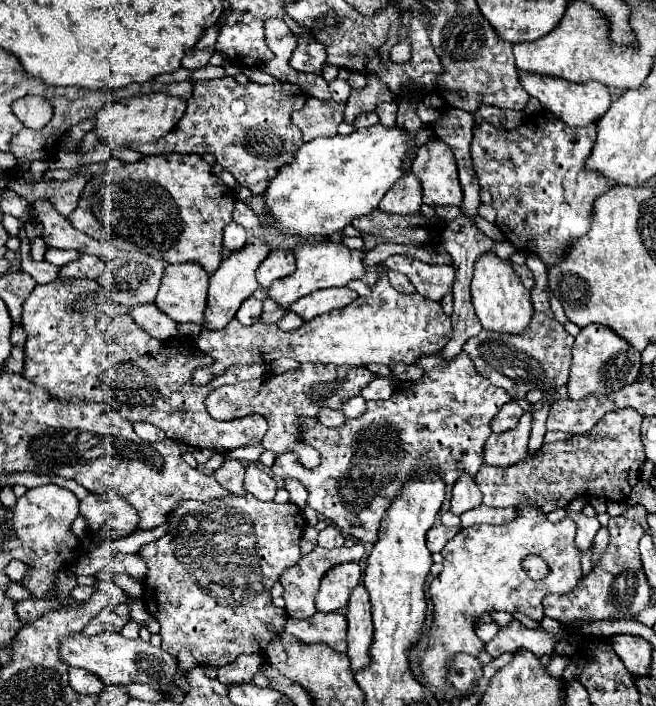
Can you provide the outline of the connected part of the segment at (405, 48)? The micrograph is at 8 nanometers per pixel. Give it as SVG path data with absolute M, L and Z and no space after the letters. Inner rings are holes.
M407 30L403 34L403 39L395 45L390 52L392 61L396 63L406 62L411 57L411 45L407 37Z

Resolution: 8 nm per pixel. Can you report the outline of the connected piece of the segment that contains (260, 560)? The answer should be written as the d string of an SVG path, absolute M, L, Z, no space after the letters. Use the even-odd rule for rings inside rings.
M228 494L228 498L218 498L216 502L180 502L180 506L176 506L176 510L172 510L172 514L166 518L168 522L168 530L164 536L160 536L156 542L150 542L150 544L144 544L140 546L140 550L136 554L140 554L148 566L148 574L144 578L144 604L148 608L148 612L158 620L160 624L160 636L162 636L162 650L166 650L168 654L176 656L180 650L190 650L192 656L198 660L200 666L214 666L214 668L220 668L220 666L226 666L230 664L230 660L234 660L236 656L240 654L264 654L266 646L270 640L274 640L288 616L284 610L276 608L272 604L272 598L270 598L270 588L272 584L278 580L280 572L288 566L292 566L298 558L300 558L300 548L298 548L298 542L304 534L304 528L306 528L306 520L302 516L302 510L288 502L288 504L276 504L276 502L260 502L256 496L252 494Z

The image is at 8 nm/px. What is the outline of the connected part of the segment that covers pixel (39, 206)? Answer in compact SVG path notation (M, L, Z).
M48 200L34 202L34 208L36 208L36 218L44 226L42 238L46 240L48 246L74 248L74 250L80 250L82 254L100 256L104 262L110 262L112 258L116 258L116 248L112 246L112 242L100 242L74 230L72 224L62 214L58 214Z

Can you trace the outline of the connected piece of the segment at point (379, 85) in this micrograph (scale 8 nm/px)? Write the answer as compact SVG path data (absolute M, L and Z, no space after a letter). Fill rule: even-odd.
M366 78L366 86L360 90L352 90L348 102L346 102L346 112L344 112L344 120L346 122L354 122L354 118L362 112L370 112L376 108L376 104L380 102L392 102L396 98L396 94L388 92L388 86L384 86L384 82L380 82L380 78Z

